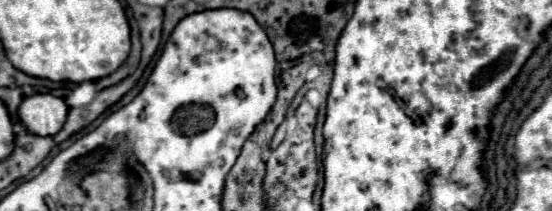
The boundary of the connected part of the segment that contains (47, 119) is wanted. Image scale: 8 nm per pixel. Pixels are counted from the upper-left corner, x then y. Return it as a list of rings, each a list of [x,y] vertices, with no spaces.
[[[54,95],[26,97],[18,109],[20,119],[34,135],[56,135],[68,117],[68,105]]]

